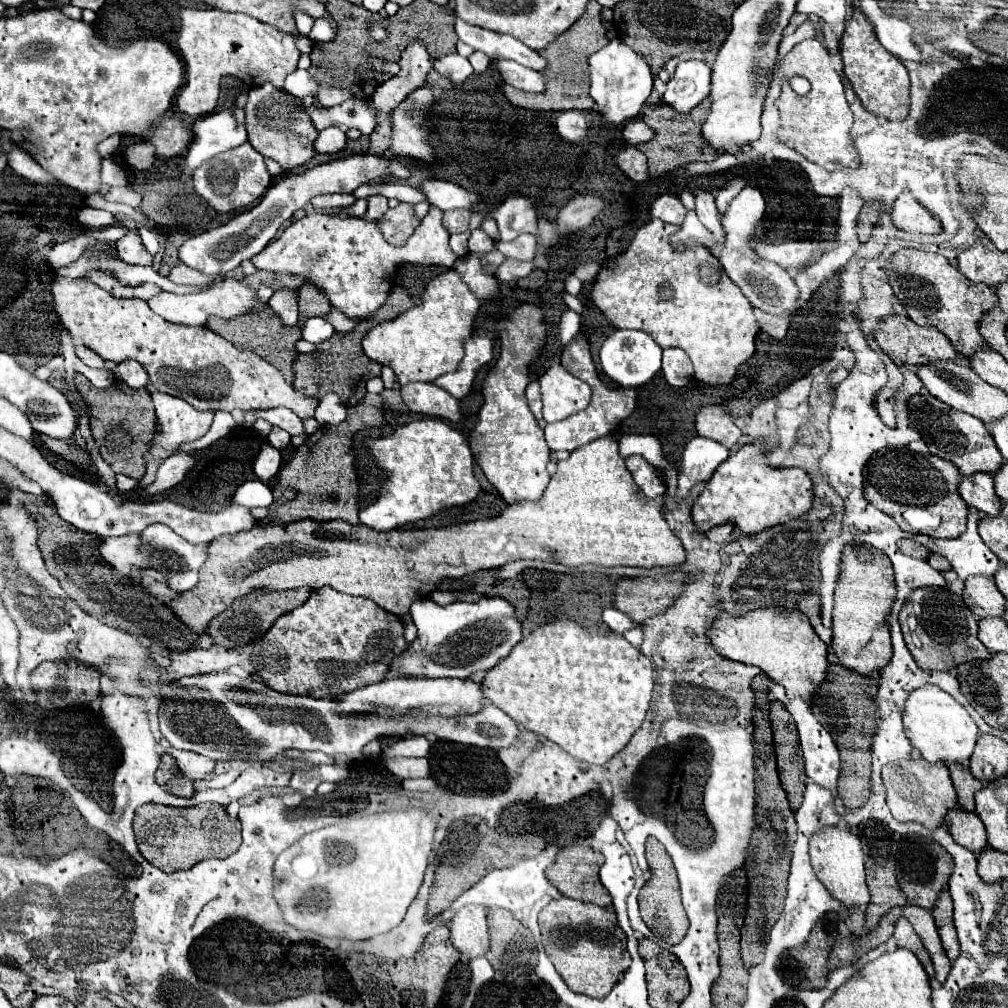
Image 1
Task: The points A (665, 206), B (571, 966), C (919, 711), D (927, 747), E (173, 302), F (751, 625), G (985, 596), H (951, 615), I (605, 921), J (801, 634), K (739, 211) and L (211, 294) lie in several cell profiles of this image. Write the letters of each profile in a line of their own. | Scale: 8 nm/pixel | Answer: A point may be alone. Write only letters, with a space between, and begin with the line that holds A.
A
B I
C D
E L
F J
G
H
K

